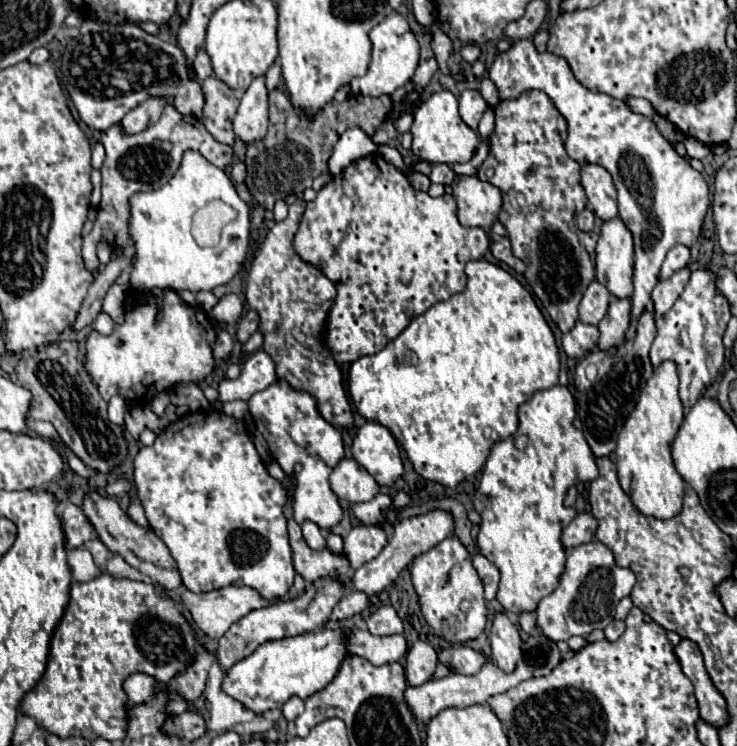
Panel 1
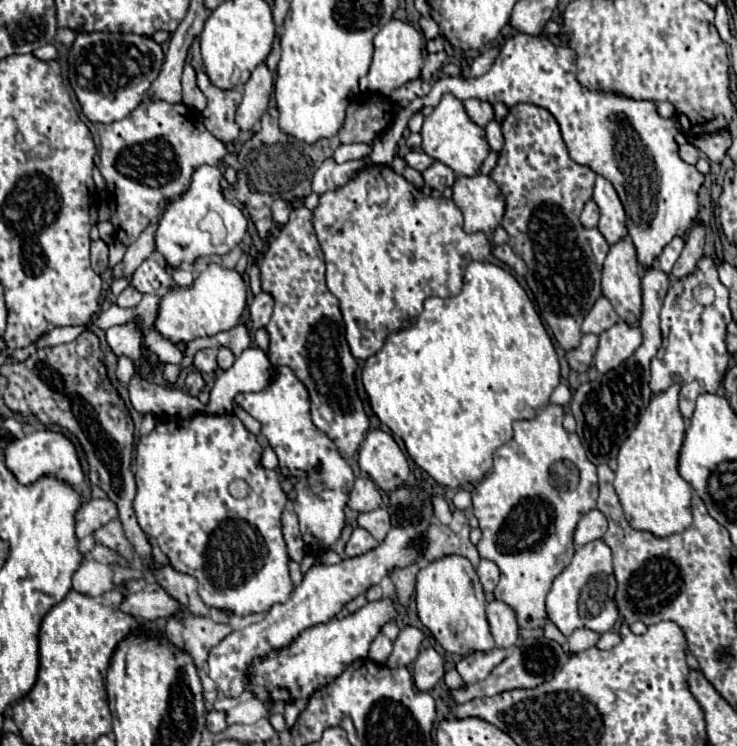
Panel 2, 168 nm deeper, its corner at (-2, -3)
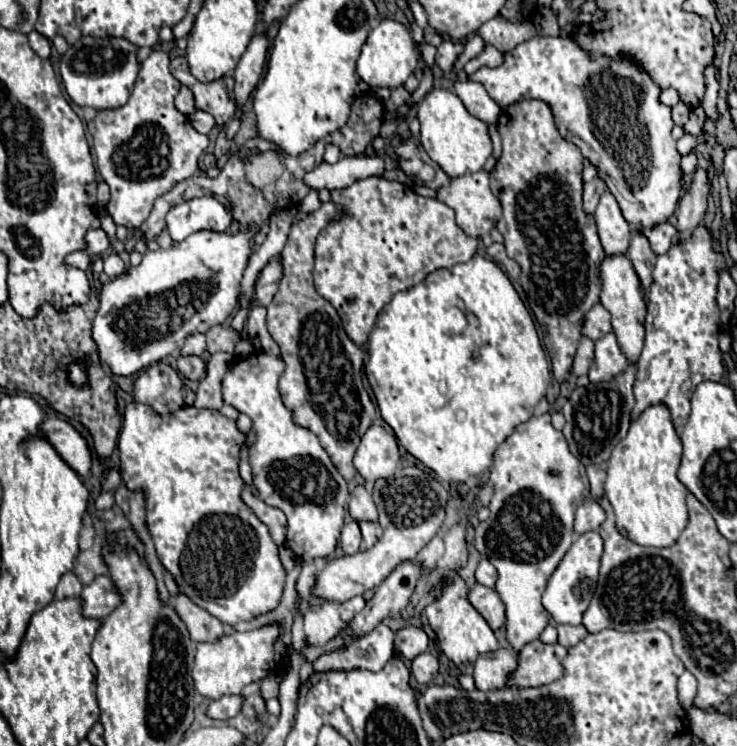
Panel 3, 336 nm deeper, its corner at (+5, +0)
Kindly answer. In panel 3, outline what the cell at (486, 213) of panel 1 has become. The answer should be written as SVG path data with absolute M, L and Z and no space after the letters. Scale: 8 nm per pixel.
M476 171L476 173L464 173L462 177L456 177L450 181L448 187L442 187L438 189L438 201L446 203L448 207L454 209L456 213L456 223L458 227L474 237L474 239L482 239L484 235L488 235L498 219L502 217L502 205L500 201L492 195L490 187L488 187L488 173L486 171Z

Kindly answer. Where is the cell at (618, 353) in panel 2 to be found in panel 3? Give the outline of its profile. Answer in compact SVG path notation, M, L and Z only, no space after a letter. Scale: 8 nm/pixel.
M608 333L596 341L596 357L588 371L588 379L592 383L598 383L616 377L618 373L622 373L622 369L626 369L626 365L628 361L620 351L614 333Z

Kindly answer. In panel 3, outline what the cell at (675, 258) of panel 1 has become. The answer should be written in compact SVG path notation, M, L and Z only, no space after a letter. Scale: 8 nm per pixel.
M668 221L658 223L658 225L654 225L654 229L646 231L646 237L648 237L656 255L664 255L670 249L676 235L678 235L676 227L672 227Z

